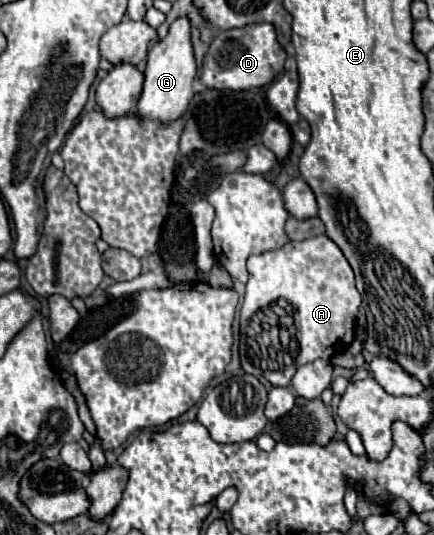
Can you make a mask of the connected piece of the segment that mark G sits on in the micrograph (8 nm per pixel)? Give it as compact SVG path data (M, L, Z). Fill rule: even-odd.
M181 16L171 22L169 32L163 40L155 42L149 50L147 68L145 68L145 82L143 82L143 94L137 104L137 112L143 118L155 118L155 120L175 120L181 118L187 110L189 100L193 98L193 80L197 76L197 62L193 54L191 44L191 20L187 16Z

